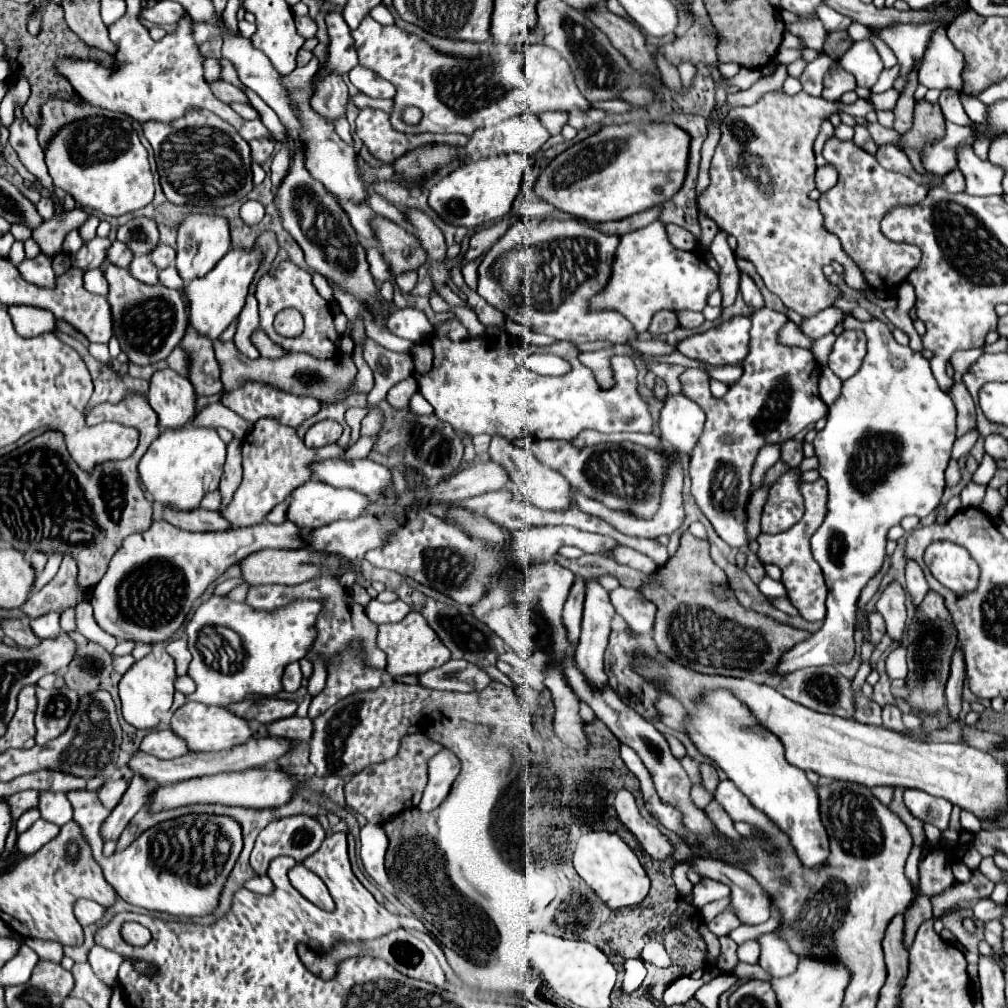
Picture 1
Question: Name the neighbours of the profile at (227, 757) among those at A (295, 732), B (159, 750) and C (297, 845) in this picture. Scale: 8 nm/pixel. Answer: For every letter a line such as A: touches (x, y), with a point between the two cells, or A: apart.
A: touches (281, 738)
B: touches (161, 758)
C: apart

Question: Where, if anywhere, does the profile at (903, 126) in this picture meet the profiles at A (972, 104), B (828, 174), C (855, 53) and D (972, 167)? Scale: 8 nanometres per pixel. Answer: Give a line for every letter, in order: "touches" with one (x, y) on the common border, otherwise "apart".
A: apart
B: apart
C: apart
D: apart

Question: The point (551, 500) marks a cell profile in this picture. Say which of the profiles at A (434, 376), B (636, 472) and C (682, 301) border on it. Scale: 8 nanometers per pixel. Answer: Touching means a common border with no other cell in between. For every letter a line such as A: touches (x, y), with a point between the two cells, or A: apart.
A: touches (501, 437)
B: touches (552, 469)
C: apart

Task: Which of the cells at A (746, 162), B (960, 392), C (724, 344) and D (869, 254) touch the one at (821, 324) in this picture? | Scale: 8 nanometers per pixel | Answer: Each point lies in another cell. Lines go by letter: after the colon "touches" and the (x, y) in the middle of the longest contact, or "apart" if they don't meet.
A: touches (818, 311)
B: apart
C: apart
D: apart

